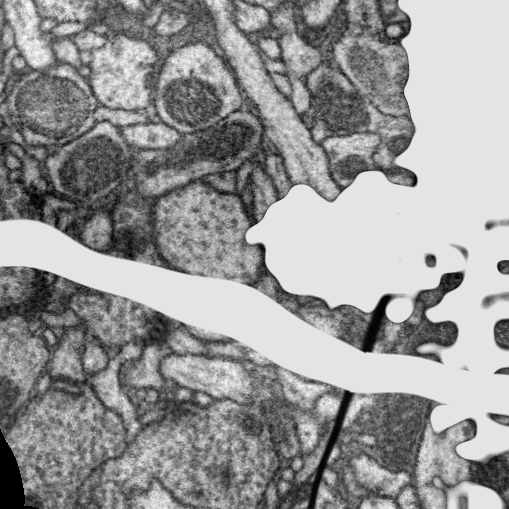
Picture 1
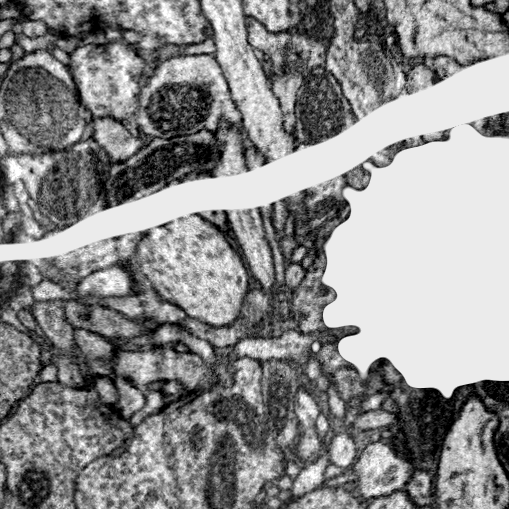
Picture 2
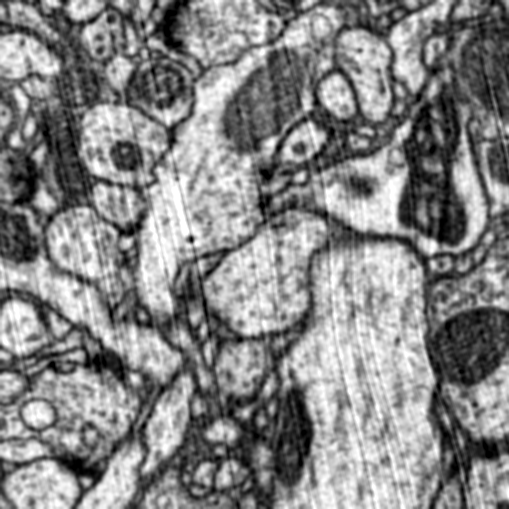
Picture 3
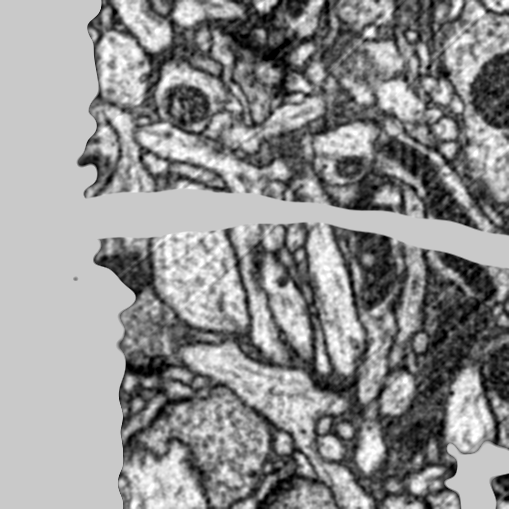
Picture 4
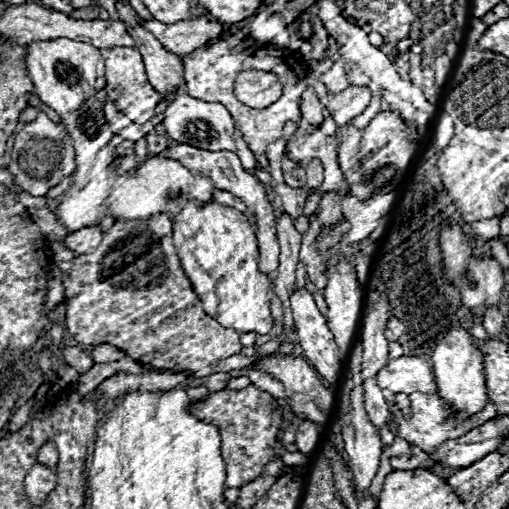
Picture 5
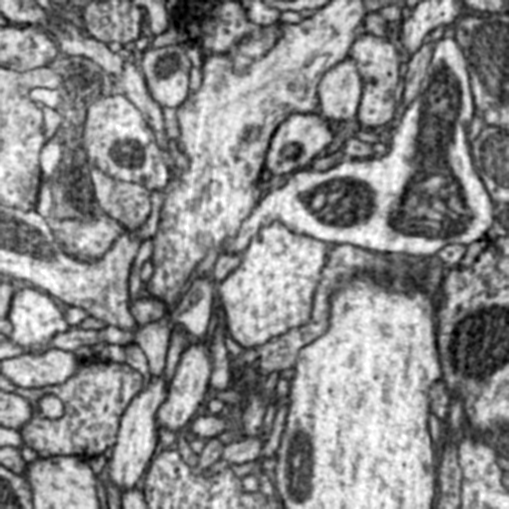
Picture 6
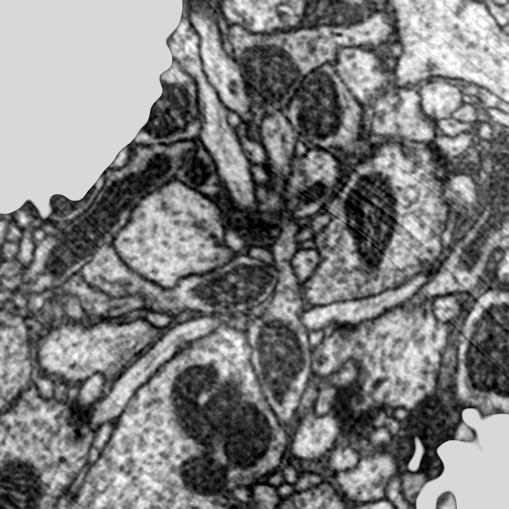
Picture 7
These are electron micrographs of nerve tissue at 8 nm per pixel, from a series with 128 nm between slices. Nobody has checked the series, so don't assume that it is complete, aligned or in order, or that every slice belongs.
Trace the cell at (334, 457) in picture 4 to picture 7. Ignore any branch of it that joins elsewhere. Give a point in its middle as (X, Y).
(342, 459)

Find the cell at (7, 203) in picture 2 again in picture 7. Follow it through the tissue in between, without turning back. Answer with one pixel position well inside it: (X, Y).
(57, 257)

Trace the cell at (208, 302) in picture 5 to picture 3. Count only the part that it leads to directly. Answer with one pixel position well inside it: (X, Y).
(262, 286)

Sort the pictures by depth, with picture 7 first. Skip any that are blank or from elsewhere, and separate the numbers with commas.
7, 2, 1, 4, 5, 6, 3

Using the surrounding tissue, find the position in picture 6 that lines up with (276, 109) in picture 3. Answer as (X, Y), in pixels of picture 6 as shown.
(271, 112)

